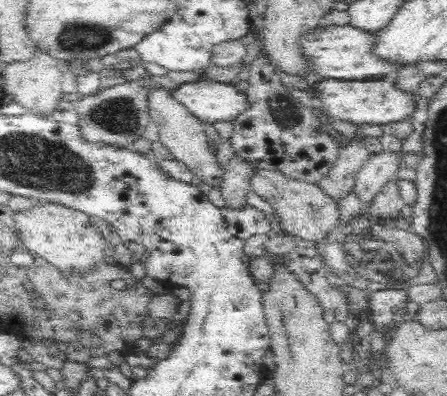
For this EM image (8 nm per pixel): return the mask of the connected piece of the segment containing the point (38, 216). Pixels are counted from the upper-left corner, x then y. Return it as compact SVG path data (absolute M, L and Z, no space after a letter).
M45 202L33 205L29 209L15 212L14 228L22 246L60 272L78 270L82 272L94 264L103 263L105 249L112 242L102 226L84 212L60 205L56 202Z

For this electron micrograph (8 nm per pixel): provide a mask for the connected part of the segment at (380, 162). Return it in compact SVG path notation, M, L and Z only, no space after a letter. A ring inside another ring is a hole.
M382 151L372 154L356 173L352 189L354 198L360 202L363 213L373 204L377 192L390 180L396 180L399 154Z

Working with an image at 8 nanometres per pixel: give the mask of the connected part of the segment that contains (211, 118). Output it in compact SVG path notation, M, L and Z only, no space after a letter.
M202 78L177 84L169 90L169 95L172 100L183 106L188 114L203 124L207 122L212 124L218 120L230 120L245 107L245 95L237 91L235 86Z

